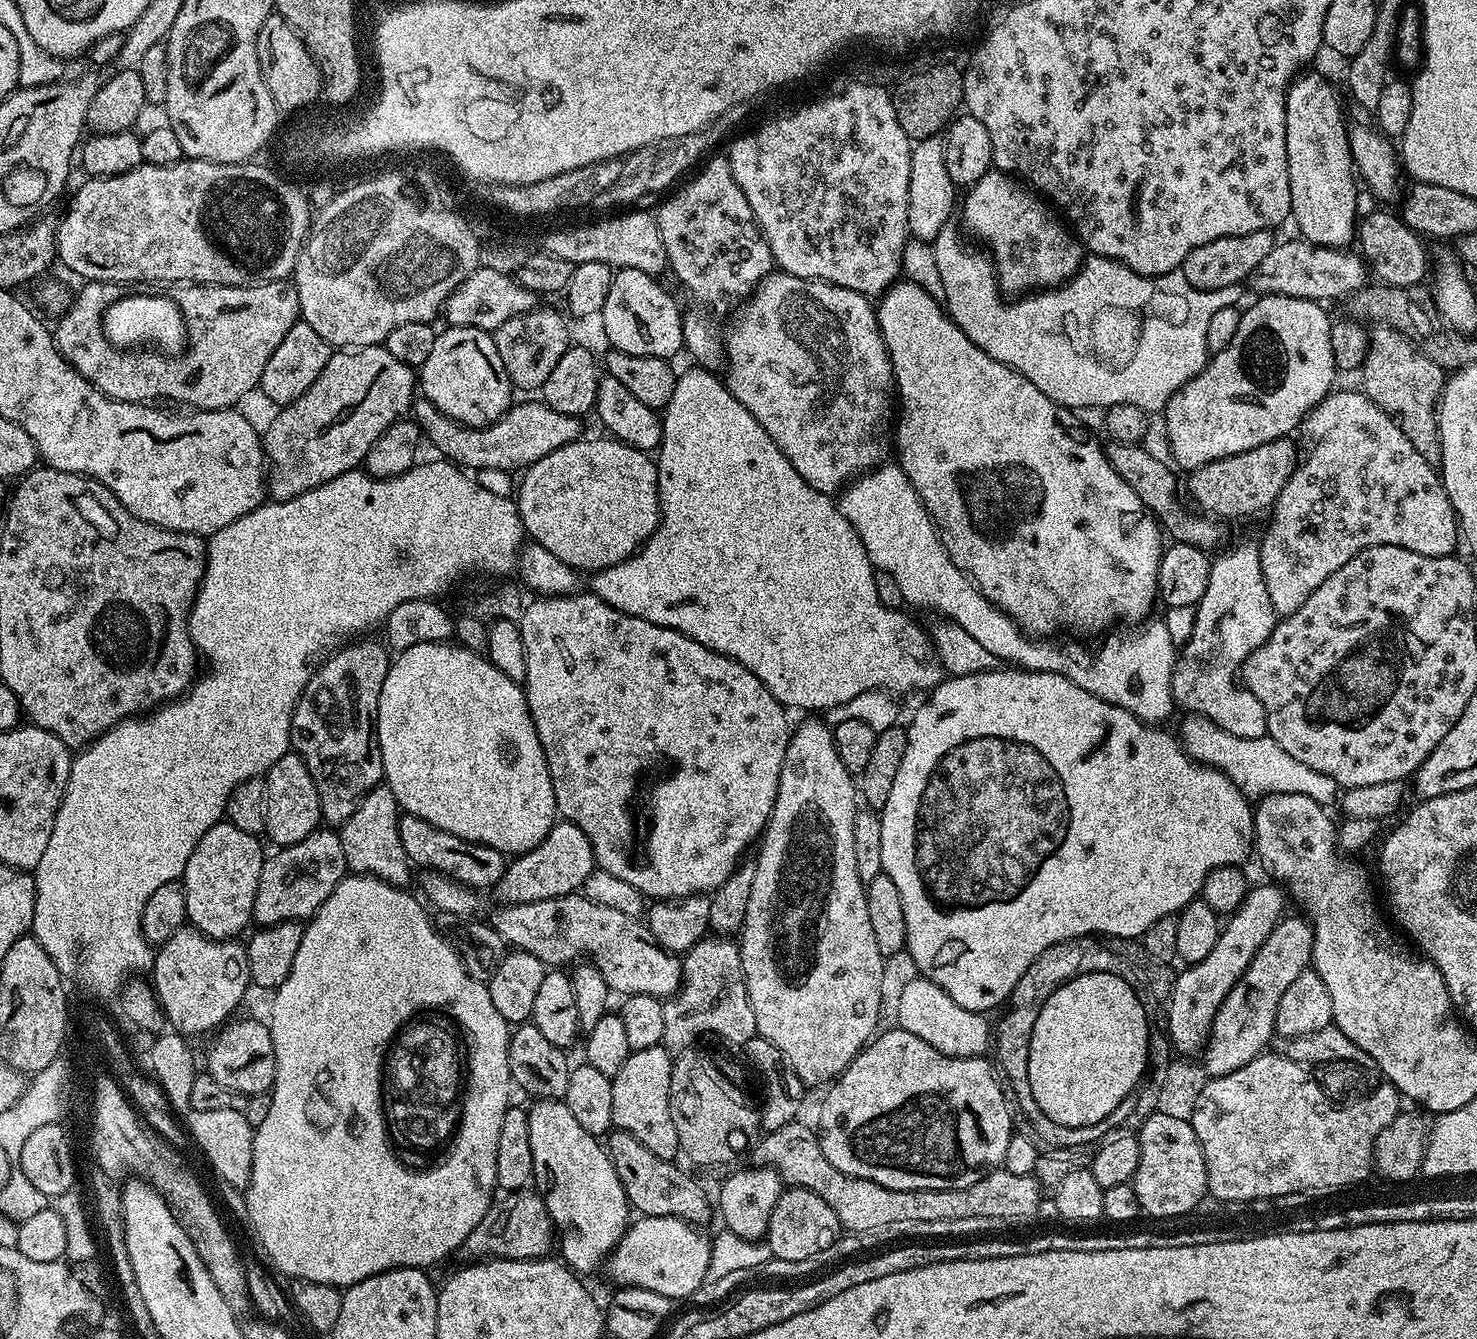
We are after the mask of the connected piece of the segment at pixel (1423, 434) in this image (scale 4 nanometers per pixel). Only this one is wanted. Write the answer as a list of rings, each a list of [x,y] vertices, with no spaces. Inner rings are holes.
[[[1376,326],[1370,332],[1370,347],[1365,351],[1362,373],[1362,391],[1381,408],[1410,438],[1414,450],[1433,466],[1440,462],[1440,431],[1438,409],[1440,394],[1446,383],[1445,369],[1438,367],[1412,341],[1398,330]]]

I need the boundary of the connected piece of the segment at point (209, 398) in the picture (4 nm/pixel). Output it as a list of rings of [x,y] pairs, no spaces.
[[[291,279],[243,286],[189,283],[187,286],[177,287],[180,289],[174,293],[175,302],[184,315],[187,345],[186,350],[173,358],[171,355],[157,354],[152,350],[125,350],[113,345],[104,336],[103,318],[107,308],[121,298],[121,285],[89,280],[83,287],[67,309],[72,315],[72,356],[68,363],[79,370],[98,391],[113,396],[116,400],[128,400],[131,404],[156,402],[159,396],[165,396],[168,400],[185,400],[188,403],[185,405],[196,410],[233,407],[242,394],[259,385],[262,370],[266,370],[270,354],[278,350],[288,331],[301,319],[298,290]]]

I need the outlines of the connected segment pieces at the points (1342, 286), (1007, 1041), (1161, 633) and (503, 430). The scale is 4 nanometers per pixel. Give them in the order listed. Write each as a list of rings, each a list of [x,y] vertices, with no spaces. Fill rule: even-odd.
[[[1303,238],[1295,239],[1277,242],[1274,250],[1270,250],[1270,254],[1266,254],[1266,259],[1259,264],[1258,270],[1252,272],[1250,285],[1256,294],[1306,298],[1317,302],[1343,301],[1369,283],[1370,269],[1364,257],[1355,251],[1327,248]]]
[[[1080,936],[1076,940],[1058,942],[1046,950],[1042,950],[1042,954],[1038,954],[1038,958],[1034,958],[1034,962],[1030,962],[1026,974],[1022,974],[1022,978],[1018,978],[1018,986],[1014,986],[1014,990],[1008,995],[1006,1007],[1003,1009],[1004,1017],[997,1024],[995,1021],[994,1052],[996,1048],[997,1060],[995,1063],[998,1068],[998,1063],[1000,1063],[999,1071],[1002,1076],[1002,1071],[1004,1071],[1003,1079],[1006,1084],[1006,1079],[1008,1079],[1007,1087],[1010,1092],[1010,1087],[1012,1087],[1011,1095],[1014,1097],[1015,1107],[1017,1109],[1020,1107],[1022,1111],[1028,1112],[1024,1116],[1024,1120],[1028,1124],[1038,1120],[1034,1090],[1030,1090],[1030,1038],[1034,1034],[1036,1014],[1046,1002],[1046,998],[1050,998],[1050,994],[1054,994],[1054,990],[1058,990],[1066,981],[1078,978],[1082,974],[1094,974],[1095,972],[1112,972],[1116,976],[1124,977],[1129,982],[1134,978],[1130,966],[1126,966],[1126,962],[1122,962],[1122,958],[1118,958],[1118,954],[1106,950],[1103,939],[1096,936]]]
[[[885,462],[862,476],[857,476],[839,493],[838,503],[842,514],[854,526],[854,530],[862,538],[862,546],[866,546],[866,554],[870,558],[873,569],[890,574],[898,581],[902,590],[904,604],[913,604],[916,608],[929,608],[932,612],[941,612],[945,621],[962,626],[966,634],[971,634],[977,642],[990,654],[994,654],[997,662],[1025,669],[1029,672],[1053,672],[1070,678],[1082,690],[1110,702],[1114,706],[1124,708],[1134,714],[1145,724],[1160,726],[1174,709],[1172,698],[1172,675],[1178,655],[1178,647],[1171,641],[1170,633],[1163,622],[1144,622],[1132,626],[1129,632],[1116,632],[1104,640],[1104,645],[1096,653],[1087,652],[1080,644],[1064,644],[1055,648],[1048,638],[1033,638],[1023,632],[1008,615],[998,606],[990,603],[976,588],[976,583],[966,575],[946,554],[946,546],[942,546],[940,535],[936,533],[936,524],[932,516],[924,508],[920,495],[914,490],[910,478],[900,469],[899,463]]]
[[[423,398],[413,399],[410,416],[420,428],[423,439],[429,440],[443,459],[465,470],[485,468],[488,472],[512,472],[515,468],[523,470],[530,467],[534,462],[546,458],[546,454],[582,436],[581,417],[558,414],[558,410],[550,410],[548,404],[536,400],[528,400],[525,404],[513,403],[507,412],[484,428],[459,424],[454,418],[442,414],[434,402]]]

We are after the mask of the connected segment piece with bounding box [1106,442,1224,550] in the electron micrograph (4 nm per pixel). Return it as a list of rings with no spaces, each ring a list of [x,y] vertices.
[[[1115,442],[1107,445],[1108,464],[1114,466],[1114,470],[1142,498],[1149,512],[1160,521],[1163,531],[1177,544],[1189,544],[1195,548],[1205,550],[1219,549],[1220,539],[1224,532],[1220,529],[1221,521],[1199,511],[1187,512],[1182,505],[1176,501],[1176,476],[1156,456],[1151,456],[1140,444],[1117,444]]]

